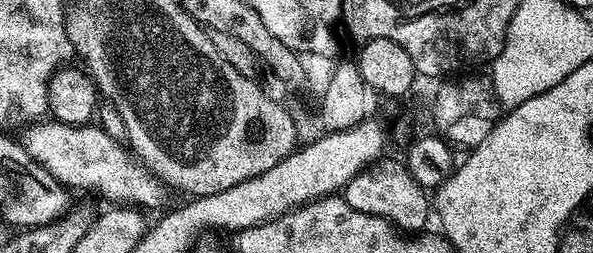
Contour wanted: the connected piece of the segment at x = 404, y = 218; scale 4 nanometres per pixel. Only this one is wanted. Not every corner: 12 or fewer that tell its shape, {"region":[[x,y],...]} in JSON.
{"region":[[378,160],[345,185],[351,208],[421,232],[431,198],[400,161]]}

